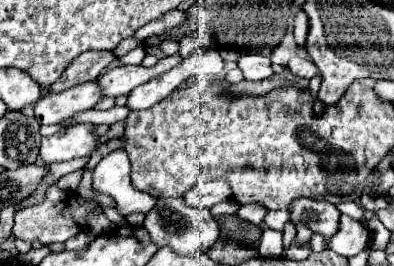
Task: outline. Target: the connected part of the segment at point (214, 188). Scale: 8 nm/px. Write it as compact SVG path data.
M224 179L196 183L188 193L182 195L182 199L194 207L212 207L220 201L230 199L230 185Z

